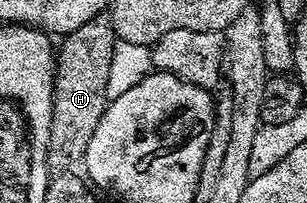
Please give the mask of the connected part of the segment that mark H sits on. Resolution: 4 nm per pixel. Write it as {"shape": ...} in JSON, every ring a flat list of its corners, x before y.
{"shape":[[100,16,66,34,62,41,55,55,52,117,48,131,48,169,53,175,68,172,84,160,91,135,109,102,107,74,116,34,112,22]]}

